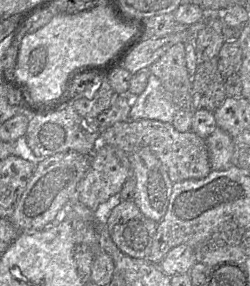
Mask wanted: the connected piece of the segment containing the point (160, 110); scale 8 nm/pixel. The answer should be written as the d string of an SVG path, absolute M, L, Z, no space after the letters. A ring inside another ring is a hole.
M149 73L144 91L132 98L130 120L150 119L171 123L178 108L169 100L160 80Z

